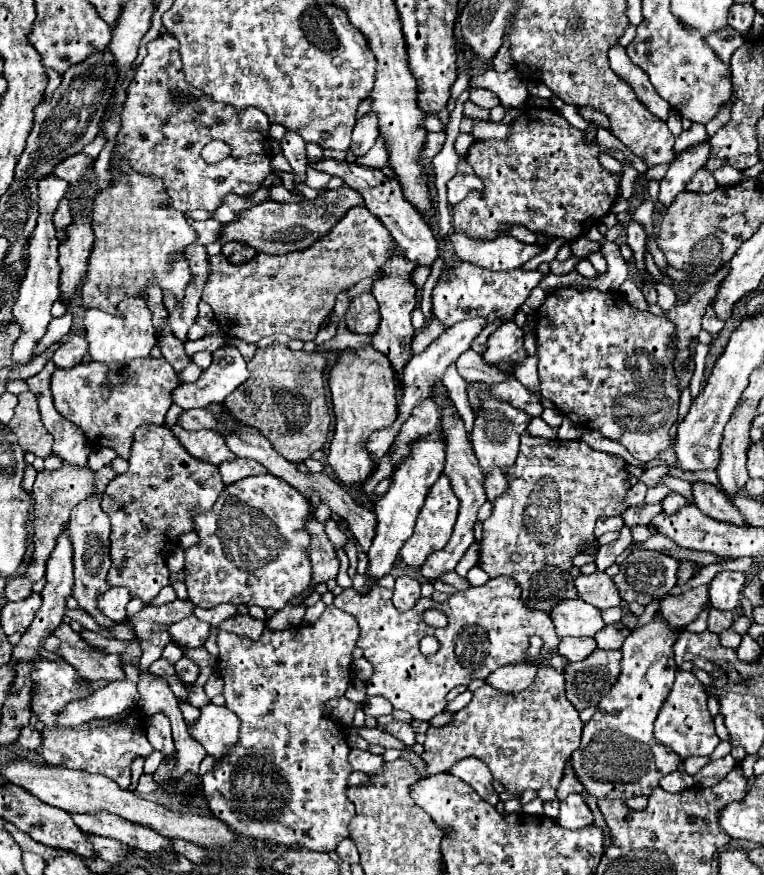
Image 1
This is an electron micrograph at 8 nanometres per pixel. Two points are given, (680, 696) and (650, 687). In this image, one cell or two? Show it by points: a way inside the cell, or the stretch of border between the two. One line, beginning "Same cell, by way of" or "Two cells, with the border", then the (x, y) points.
Two cells, with the border (677, 669), (672, 691), (662, 704), (662, 709), (653, 727), (653, 733), (654, 738), (660, 744), (676, 752), (682, 762)

